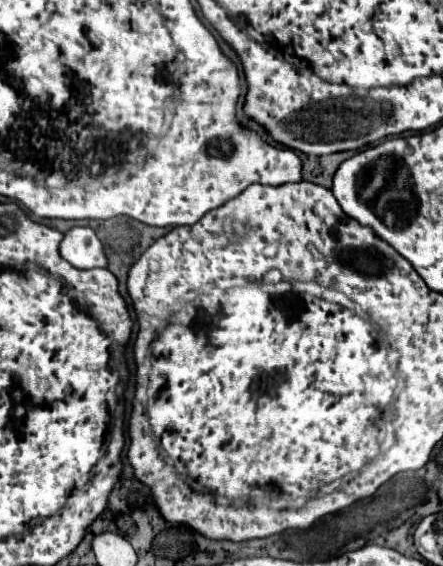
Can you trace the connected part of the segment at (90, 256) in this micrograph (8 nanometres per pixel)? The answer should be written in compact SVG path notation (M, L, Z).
M72 227L60 243L60 255L78 269L96 269L108 265L104 245L90 227Z

